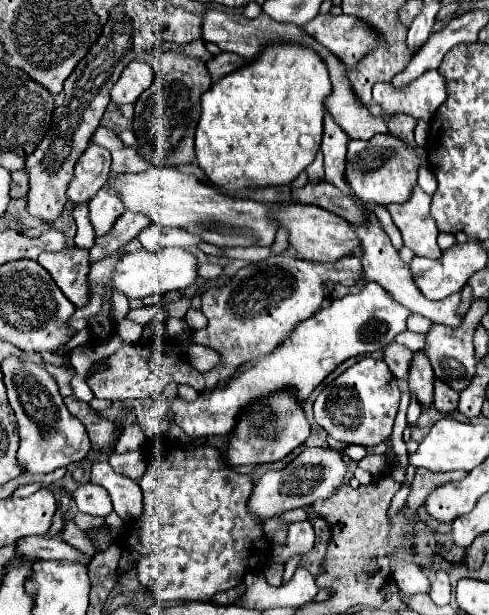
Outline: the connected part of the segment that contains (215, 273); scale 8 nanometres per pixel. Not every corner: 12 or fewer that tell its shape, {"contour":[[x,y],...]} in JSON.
{"contour":[[198,264],[196,274],[200,278],[218,278],[220,264]]}

